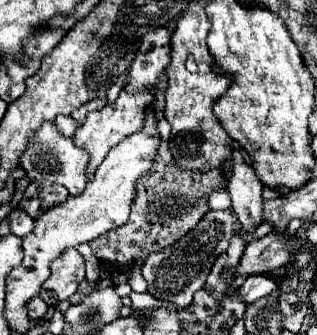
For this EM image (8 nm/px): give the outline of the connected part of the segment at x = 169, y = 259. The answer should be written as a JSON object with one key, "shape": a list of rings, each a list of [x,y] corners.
{"shape":[[[231,209],[209,211],[197,223],[197,227],[187,235],[183,235],[175,245],[169,245],[163,251],[151,253],[147,257],[147,261],[143,263],[143,277],[147,281],[147,291],[159,301],[171,301],[175,305],[189,307],[193,303],[195,291],[199,291],[205,285],[213,261],[227,249],[229,239],[235,231],[241,231],[241,225]]]}

